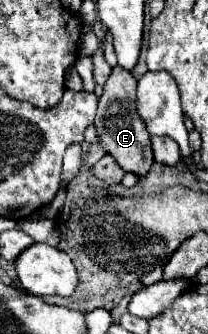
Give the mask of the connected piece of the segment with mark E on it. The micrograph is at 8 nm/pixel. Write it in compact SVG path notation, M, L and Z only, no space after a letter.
M115 66L103 86L103 96L99 98L95 130L99 134L99 144L103 146L103 150L113 156L125 172L135 172L135 176L145 178L155 164L155 158L151 150L151 136L135 110L135 88L137 80L133 78L133 74L123 70L121 66Z

